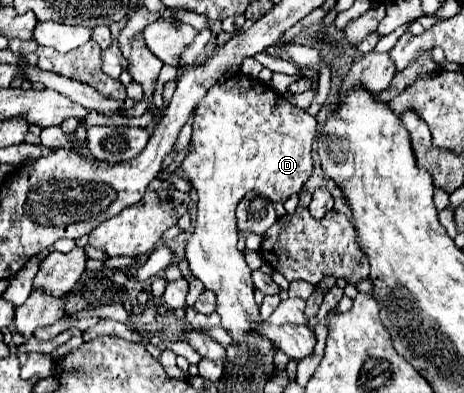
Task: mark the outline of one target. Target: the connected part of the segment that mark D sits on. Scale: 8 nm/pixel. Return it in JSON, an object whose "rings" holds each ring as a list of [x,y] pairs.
{"rings":[[[235,73],[225,83],[213,85],[195,107],[191,147],[181,163],[183,173],[199,195],[197,225],[185,247],[189,267],[217,295],[221,325],[233,335],[233,341],[245,341],[261,351],[267,367],[265,373],[273,371],[273,349],[259,335],[247,335],[249,319],[259,321],[261,317],[253,299],[251,269],[237,249],[235,207],[252,190],[273,203],[285,203],[303,189],[313,171],[311,145],[317,135],[315,125],[315,117],[287,103],[273,87]]]}

